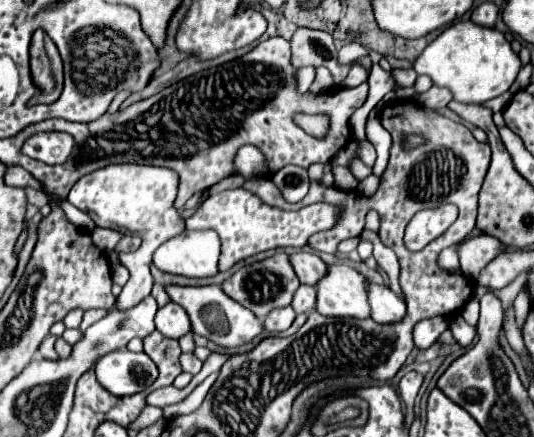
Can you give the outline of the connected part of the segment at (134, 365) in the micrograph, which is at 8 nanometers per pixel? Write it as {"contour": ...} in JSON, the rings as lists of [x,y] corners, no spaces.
{"contour":[[[115,350],[97,362],[97,380],[115,396],[131,396],[149,388],[157,378],[157,366],[147,354]]]}

